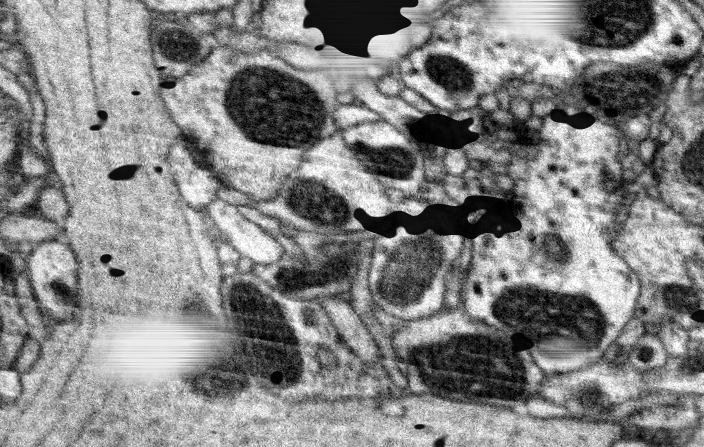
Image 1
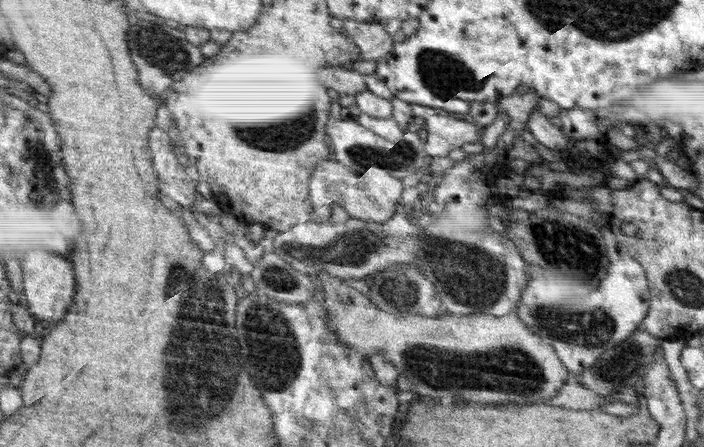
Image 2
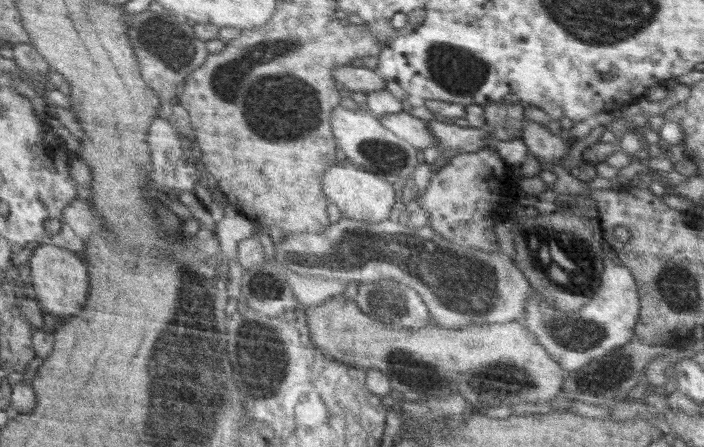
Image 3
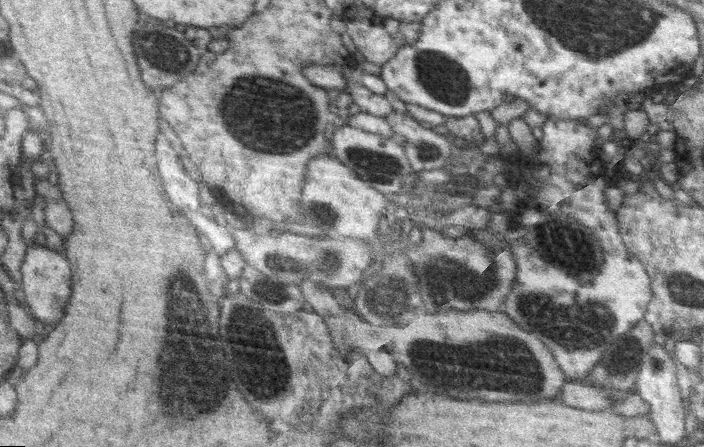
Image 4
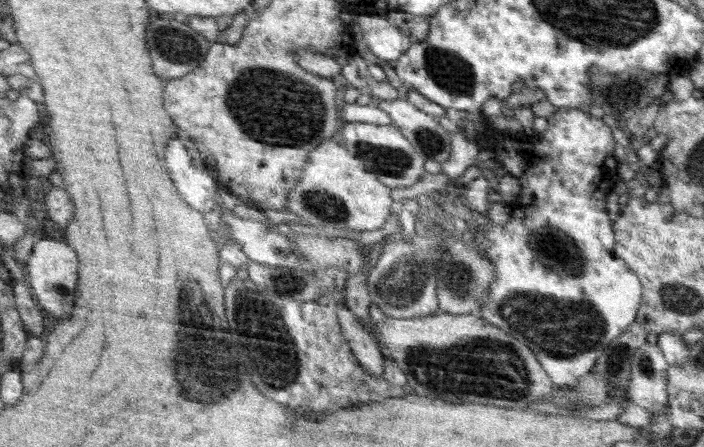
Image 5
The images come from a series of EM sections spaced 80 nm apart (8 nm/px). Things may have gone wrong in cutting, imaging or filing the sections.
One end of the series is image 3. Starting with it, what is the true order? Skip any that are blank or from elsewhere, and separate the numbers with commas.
3, 2, 4, 5, 1

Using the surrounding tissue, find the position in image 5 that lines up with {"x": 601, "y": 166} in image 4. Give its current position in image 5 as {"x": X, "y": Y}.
{"x": 609, "y": 159}

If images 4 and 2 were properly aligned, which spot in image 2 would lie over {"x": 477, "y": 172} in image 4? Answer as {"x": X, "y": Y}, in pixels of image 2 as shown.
{"x": 493, "y": 159}

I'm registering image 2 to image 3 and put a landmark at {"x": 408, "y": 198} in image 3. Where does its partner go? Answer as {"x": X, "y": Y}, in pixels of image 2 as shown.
{"x": 416, "y": 192}

